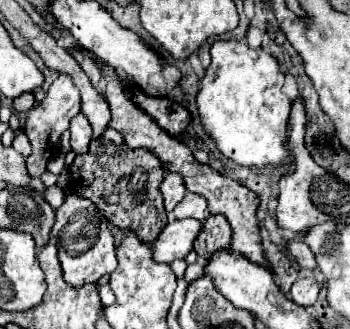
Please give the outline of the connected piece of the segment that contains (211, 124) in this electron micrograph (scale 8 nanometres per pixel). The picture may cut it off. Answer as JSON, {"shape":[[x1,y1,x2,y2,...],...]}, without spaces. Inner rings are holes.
{"shape":[[244,40,218,42,212,46,212,64,200,80,196,106,204,132,216,142,218,152,246,168,290,164,288,118,290,98,282,92,284,74,274,56,250,50]]}

